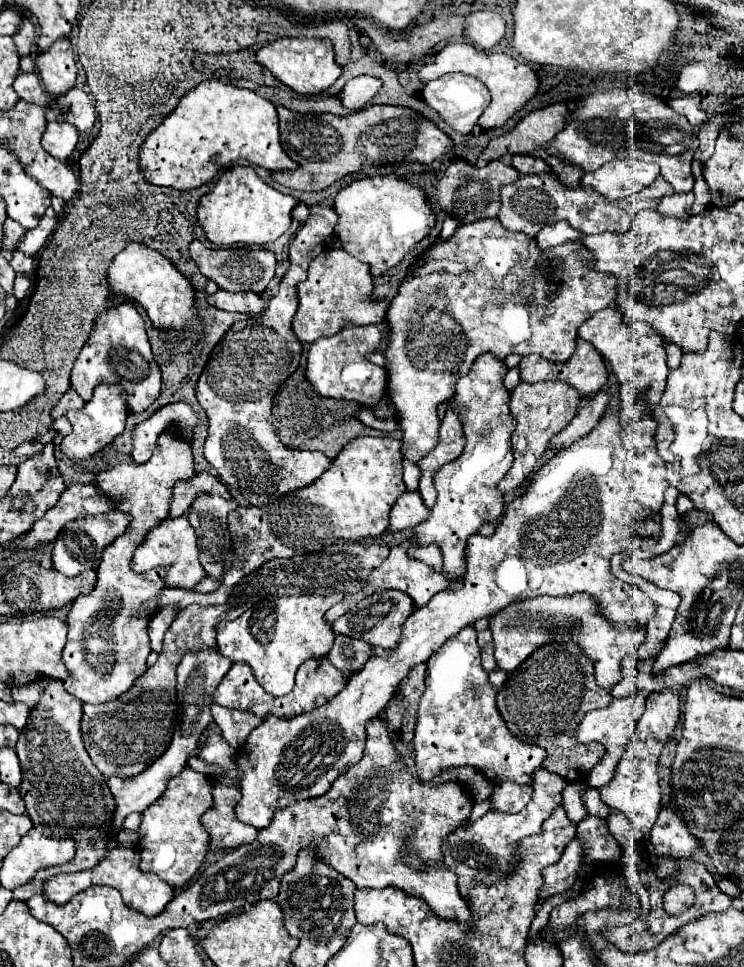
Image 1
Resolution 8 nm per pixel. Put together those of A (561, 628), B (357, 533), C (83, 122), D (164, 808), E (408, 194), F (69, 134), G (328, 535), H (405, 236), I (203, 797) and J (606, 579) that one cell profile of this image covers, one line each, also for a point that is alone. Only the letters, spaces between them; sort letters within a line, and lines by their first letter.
A
B G
C
D I
E H
F
J

